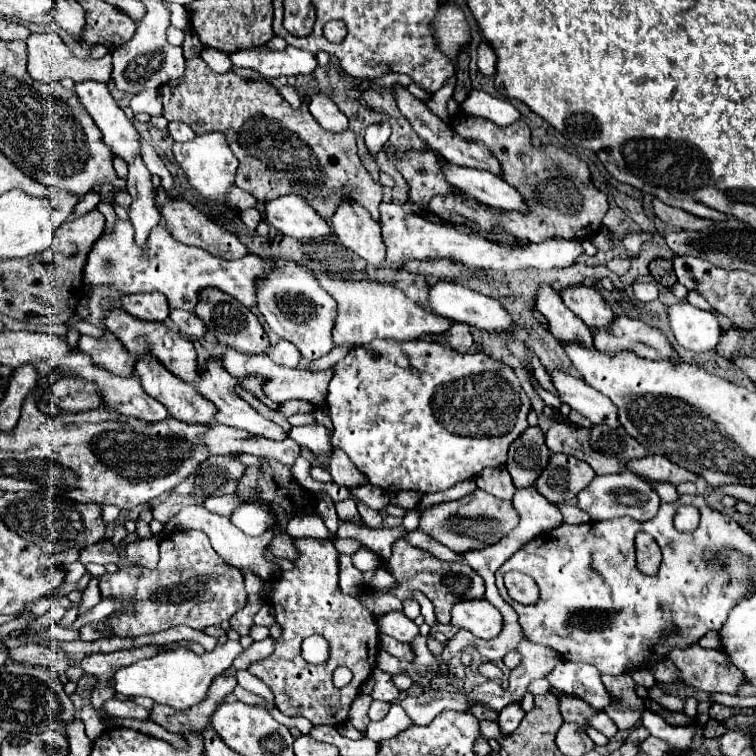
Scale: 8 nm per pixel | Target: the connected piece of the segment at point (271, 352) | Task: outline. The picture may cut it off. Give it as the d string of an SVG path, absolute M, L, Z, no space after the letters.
M280 339L278 345L274 345L274 347L268 349L268 357L270 357L274 363L284 365L284 367L296 367L298 361L300 361L298 349L296 349L290 341L284 341L284 339Z

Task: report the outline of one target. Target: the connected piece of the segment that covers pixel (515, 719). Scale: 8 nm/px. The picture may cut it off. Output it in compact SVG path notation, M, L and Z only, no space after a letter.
M510 703L508 707L504 707L504 709L498 713L498 719L496 719L496 723L500 725L502 735L510 735L510 733L520 725L522 717L524 717L524 711L520 709L520 705Z

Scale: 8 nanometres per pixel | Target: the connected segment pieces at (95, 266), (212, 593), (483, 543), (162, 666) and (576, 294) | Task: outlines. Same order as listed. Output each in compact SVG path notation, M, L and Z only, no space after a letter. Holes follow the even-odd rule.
M116 221L112 235L102 235L92 247L86 267L84 281L88 291L96 285L114 285L122 293L150 293L160 291L166 295L172 309L194 311L198 293L204 287L218 287L224 293L236 297L244 307L256 307L256 283L274 267L274 259L262 259L258 255L246 255L236 261L214 257L198 247L186 247L176 241L166 227L158 225L150 237L148 247L140 249L134 243L134 229L130 221Z
M174 531L166 535L160 543L160 563L154 571L142 569L136 577L134 567L122 567L114 575L104 573L100 577L100 593L104 599L116 601L116 609L104 619L104 625L110 627L112 633L118 637L150 635L176 625L220 625L220 621L230 619L246 605L244 575L238 569L226 565L226 561L222 561L222 557L214 553L206 533L198 531ZM124 603L130 603L134 611L124 611Z
M482 489L448 503L438 503L428 509L420 511L420 525L418 529L446 545L456 553L466 553L474 549L484 549L494 545L502 537L506 537L518 525L518 513L512 507L512 501L502 501Z
M238 641L218 643L214 651L206 651L204 655L196 655L194 651L184 647L172 647L168 651L160 651L150 659L142 659L130 667L116 671L110 683L117 695L126 698L148 697L156 703L166 703L176 711L186 711L206 699L212 679L224 673L226 667L232 667L234 657L238 657L242 651L244 649Z
M568 285L560 289L560 297L570 311L574 311L590 329L610 327L614 311L596 287Z

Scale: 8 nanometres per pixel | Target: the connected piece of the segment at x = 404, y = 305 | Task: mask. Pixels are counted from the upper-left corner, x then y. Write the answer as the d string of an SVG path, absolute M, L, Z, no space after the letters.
M306 269L316 277L316 281L330 293L330 297L338 303L338 315L336 315L336 327L334 327L334 345L348 345L348 347L360 347L370 343L372 339L386 339L386 341L414 341L424 339L428 335L446 335L450 329L450 319L436 315L414 301L410 301L396 285L384 283L384 281L354 281L354 279L332 279L326 273Z

